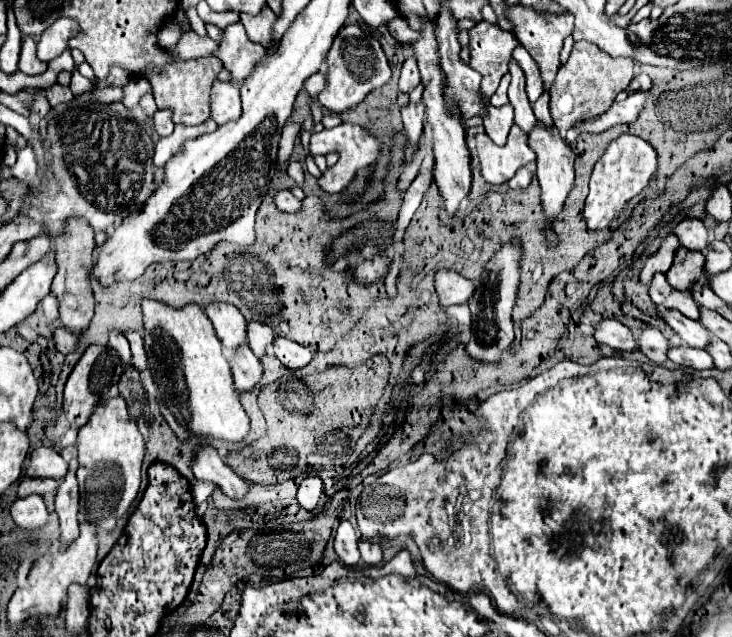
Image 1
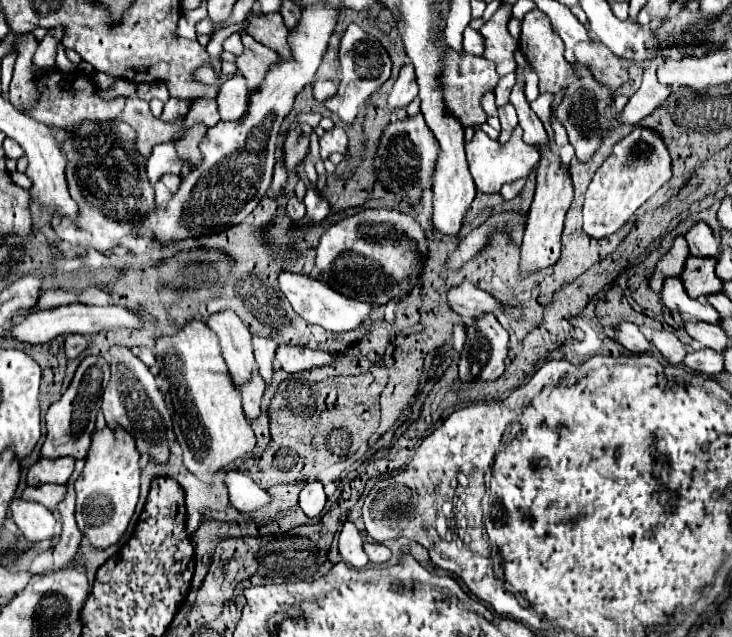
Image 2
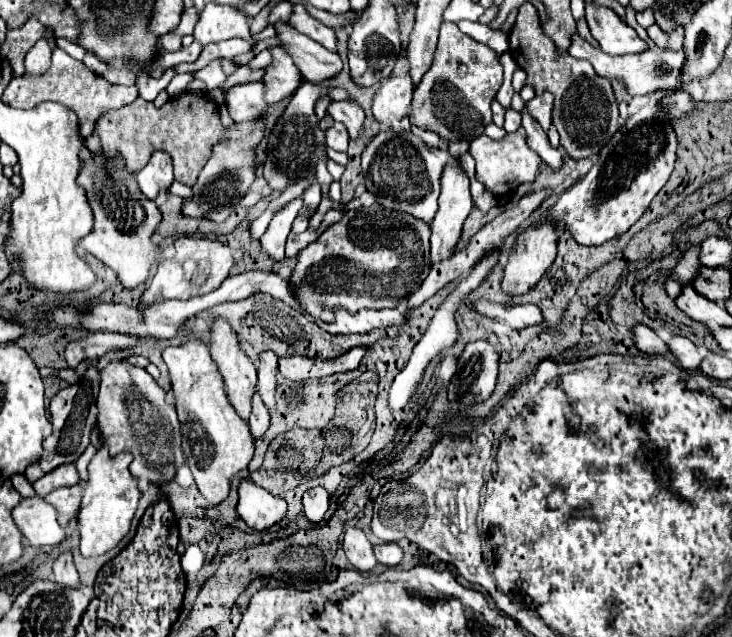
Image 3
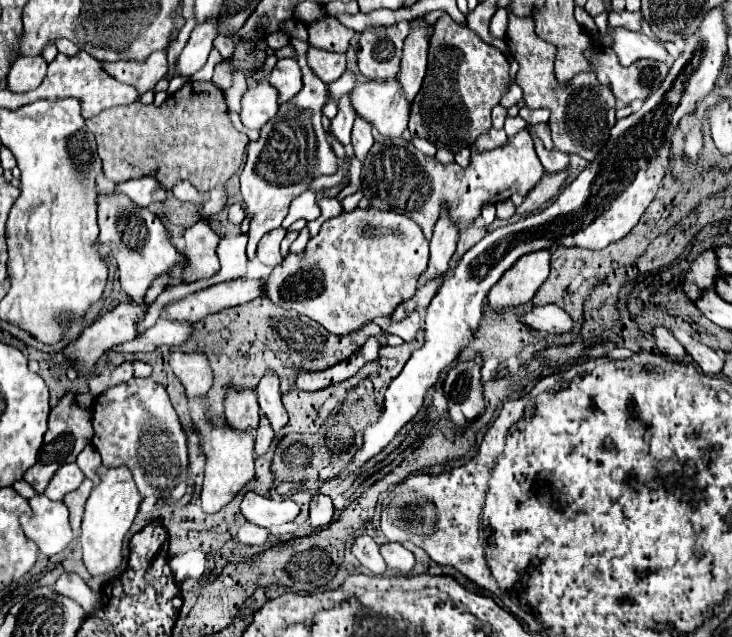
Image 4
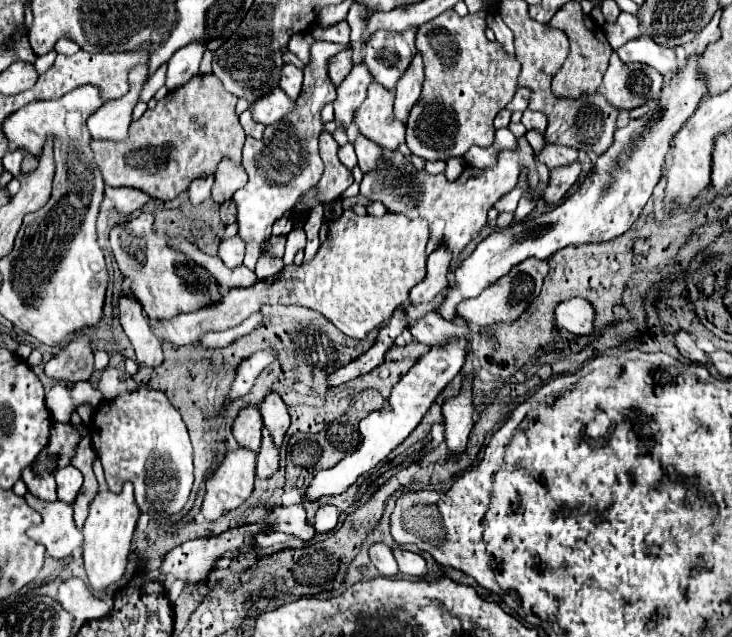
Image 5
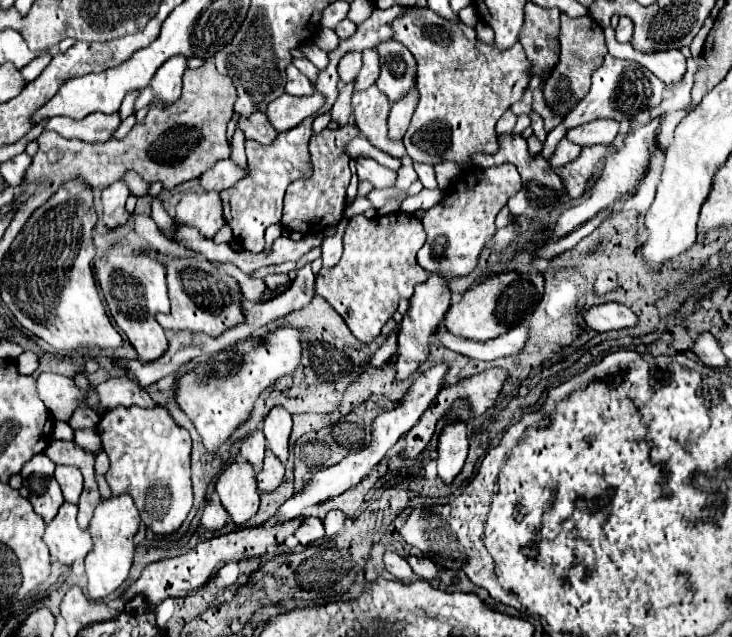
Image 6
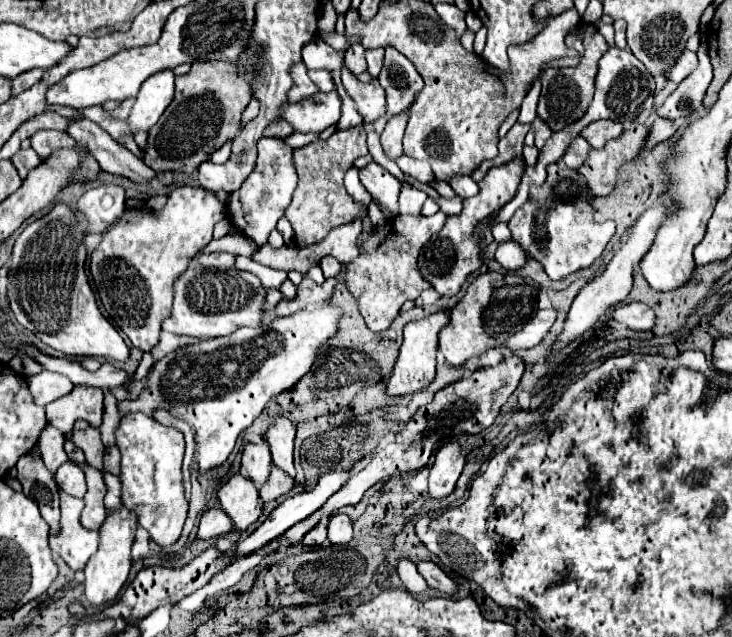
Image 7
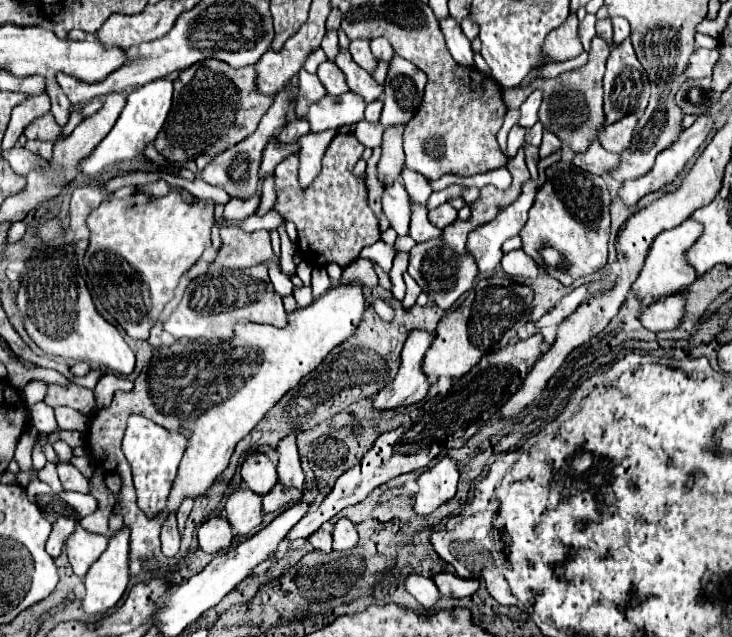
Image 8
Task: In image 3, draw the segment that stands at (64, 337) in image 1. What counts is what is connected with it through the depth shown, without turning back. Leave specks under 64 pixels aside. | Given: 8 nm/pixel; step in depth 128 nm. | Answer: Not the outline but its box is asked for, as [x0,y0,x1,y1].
[66,332,136,368]

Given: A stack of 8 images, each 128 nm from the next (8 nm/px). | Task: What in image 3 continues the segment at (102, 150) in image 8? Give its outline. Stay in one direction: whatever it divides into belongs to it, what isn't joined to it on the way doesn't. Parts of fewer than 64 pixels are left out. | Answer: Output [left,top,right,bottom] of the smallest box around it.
[194,2,257,48]

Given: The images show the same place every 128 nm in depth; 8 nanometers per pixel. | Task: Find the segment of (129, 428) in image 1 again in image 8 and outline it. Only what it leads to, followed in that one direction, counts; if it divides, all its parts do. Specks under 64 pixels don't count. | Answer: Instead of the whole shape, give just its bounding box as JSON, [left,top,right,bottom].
[82,526,130,616]

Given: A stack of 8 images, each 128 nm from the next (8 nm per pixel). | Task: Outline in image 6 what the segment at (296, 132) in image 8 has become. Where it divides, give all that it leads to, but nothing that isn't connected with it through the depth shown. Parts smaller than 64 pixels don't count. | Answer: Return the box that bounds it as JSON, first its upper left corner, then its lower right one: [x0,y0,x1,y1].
[238,112,276,144]

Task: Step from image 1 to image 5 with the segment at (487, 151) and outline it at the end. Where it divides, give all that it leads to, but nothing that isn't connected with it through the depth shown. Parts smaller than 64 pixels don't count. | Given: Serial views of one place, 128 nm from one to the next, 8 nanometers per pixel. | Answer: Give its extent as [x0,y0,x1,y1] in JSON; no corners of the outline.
[360,136,538,254]

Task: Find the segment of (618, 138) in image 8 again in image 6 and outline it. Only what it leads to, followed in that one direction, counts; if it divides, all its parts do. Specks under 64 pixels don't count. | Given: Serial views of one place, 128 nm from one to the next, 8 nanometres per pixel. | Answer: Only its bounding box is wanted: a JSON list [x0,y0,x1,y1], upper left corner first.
[566,118,618,146]

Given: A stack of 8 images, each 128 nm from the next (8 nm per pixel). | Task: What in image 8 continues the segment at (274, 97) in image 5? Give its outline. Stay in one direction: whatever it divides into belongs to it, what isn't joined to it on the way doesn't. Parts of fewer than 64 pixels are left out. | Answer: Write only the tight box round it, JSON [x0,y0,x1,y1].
[306,92,364,132]

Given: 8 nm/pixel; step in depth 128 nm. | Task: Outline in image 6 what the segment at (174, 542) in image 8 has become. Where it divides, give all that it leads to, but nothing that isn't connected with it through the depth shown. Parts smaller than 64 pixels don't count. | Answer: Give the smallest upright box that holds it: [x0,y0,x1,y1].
[96,406,192,536]

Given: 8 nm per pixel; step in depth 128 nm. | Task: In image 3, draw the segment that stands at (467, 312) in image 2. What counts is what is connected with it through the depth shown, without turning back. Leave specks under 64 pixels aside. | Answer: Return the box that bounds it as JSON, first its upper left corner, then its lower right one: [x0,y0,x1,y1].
[472,298,542,330]

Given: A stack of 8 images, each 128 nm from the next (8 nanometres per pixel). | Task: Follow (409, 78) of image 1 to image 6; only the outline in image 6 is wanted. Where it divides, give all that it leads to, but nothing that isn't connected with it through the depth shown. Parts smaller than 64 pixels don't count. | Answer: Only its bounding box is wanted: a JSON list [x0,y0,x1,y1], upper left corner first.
[352,86,404,158]

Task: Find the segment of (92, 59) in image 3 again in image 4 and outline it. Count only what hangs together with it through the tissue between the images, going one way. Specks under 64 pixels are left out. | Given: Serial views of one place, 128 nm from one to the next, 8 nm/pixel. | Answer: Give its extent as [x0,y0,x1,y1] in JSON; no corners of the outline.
[102,50,168,94]

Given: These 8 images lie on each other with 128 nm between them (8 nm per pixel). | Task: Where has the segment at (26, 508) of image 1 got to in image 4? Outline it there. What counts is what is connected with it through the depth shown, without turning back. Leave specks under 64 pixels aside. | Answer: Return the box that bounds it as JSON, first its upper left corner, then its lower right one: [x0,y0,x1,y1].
[20,494,74,556]

